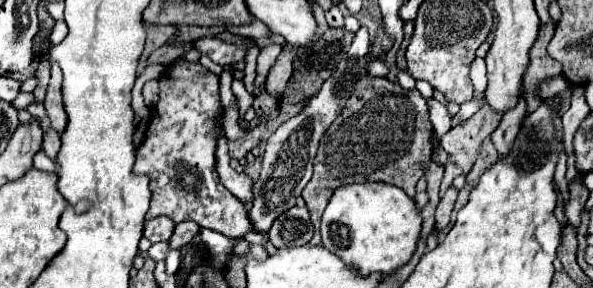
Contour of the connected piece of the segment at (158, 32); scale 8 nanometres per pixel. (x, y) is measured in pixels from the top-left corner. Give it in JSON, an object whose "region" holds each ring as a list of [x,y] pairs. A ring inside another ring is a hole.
{"region":[[[146,24],[146,46],[144,46],[144,52],[138,61],[137,77],[146,68],[146,58],[150,56],[150,52],[158,46],[162,46],[170,34],[174,34],[178,28],[176,26],[152,26],[152,24]]]}

